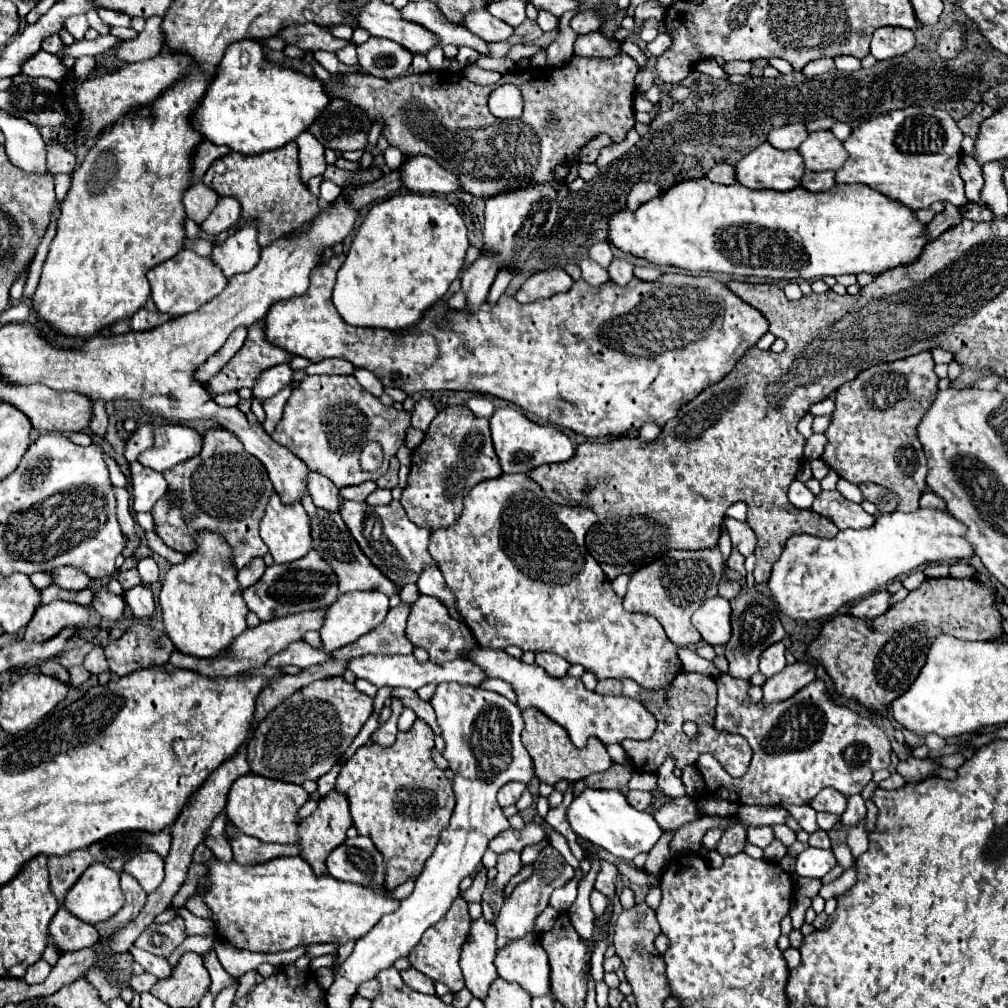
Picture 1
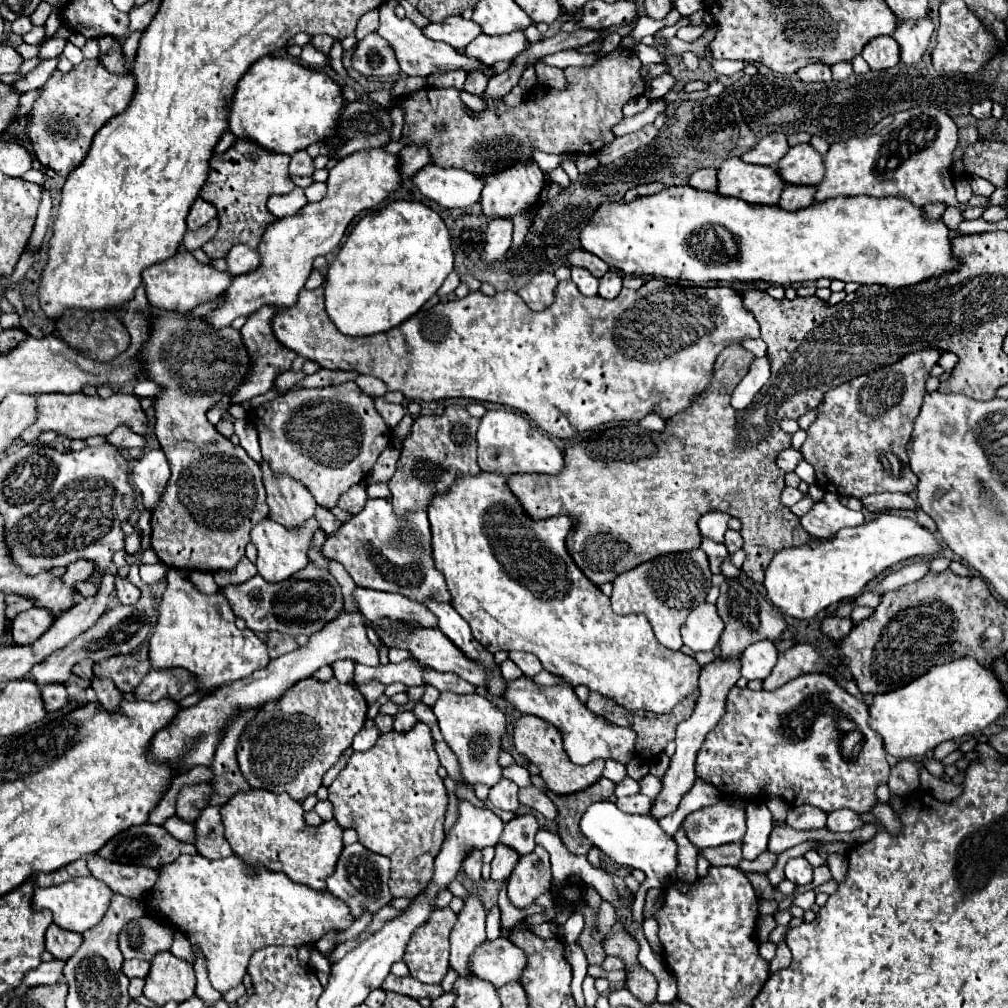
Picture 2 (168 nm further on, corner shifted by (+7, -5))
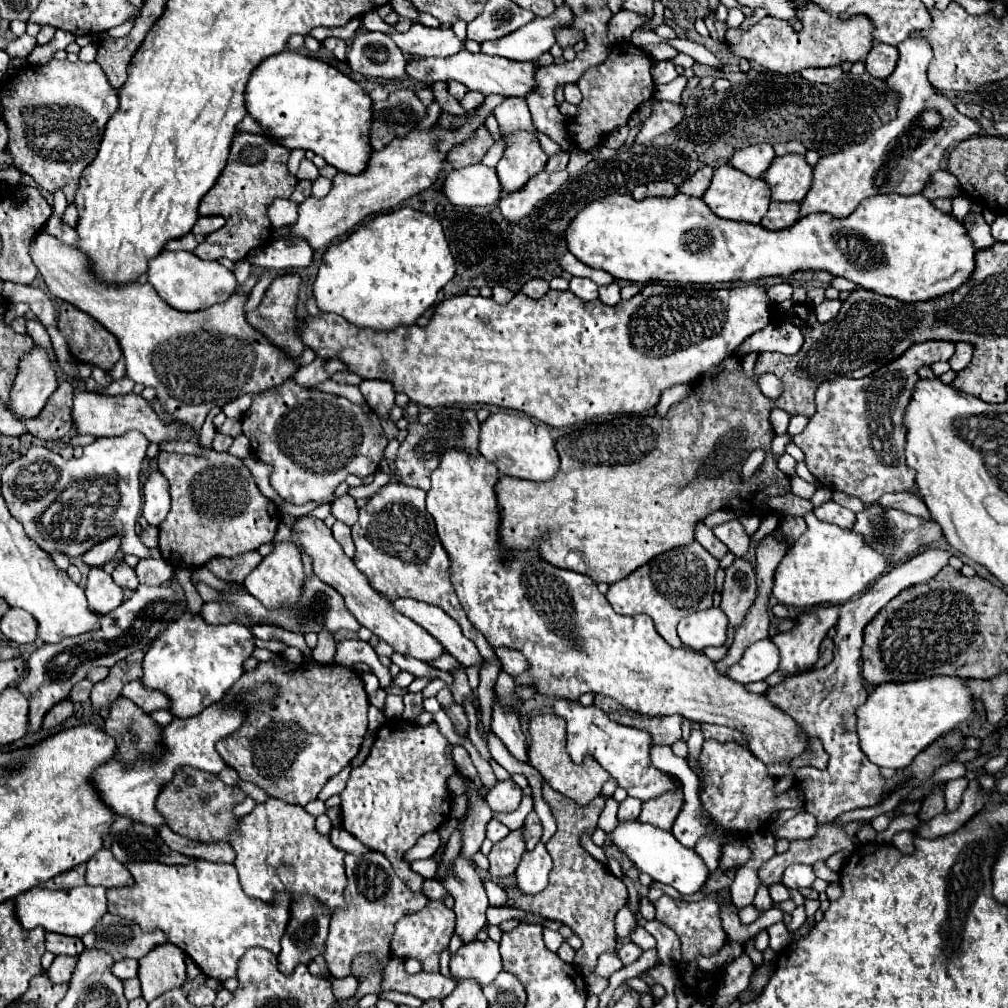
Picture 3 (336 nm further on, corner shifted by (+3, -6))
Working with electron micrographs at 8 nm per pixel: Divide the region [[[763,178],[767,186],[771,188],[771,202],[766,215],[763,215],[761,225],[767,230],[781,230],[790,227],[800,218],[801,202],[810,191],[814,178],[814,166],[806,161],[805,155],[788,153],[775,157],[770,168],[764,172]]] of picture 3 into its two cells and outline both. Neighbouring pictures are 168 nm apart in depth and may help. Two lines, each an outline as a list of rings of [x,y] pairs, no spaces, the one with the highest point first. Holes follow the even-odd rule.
[[[788,153],[775,157],[763,178],[771,188],[771,202],[802,202],[813,182],[814,166],[806,161],[805,155]]]
[[[770,202],[766,215],[763,215],[761,225],[767,230],[781,230],[790,227],[798,221],[801,202]]]

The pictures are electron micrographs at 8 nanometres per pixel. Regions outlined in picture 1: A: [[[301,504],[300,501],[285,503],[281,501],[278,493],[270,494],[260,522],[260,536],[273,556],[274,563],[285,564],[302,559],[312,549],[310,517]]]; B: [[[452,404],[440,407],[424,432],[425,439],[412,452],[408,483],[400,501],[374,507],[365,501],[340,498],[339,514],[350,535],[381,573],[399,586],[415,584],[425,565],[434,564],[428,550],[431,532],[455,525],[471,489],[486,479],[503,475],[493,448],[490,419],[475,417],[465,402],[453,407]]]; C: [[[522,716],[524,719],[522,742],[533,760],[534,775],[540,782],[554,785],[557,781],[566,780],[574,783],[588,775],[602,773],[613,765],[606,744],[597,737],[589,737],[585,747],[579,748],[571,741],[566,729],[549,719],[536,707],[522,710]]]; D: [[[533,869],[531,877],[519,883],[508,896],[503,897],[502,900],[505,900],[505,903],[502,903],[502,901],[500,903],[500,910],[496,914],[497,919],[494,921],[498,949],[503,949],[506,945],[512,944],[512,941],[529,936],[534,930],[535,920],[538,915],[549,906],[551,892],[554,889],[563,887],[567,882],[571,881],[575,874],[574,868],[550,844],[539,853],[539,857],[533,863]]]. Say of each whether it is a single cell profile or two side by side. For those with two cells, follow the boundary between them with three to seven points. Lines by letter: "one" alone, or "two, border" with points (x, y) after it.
A: one
B: two, border (400, 501), (406, 516), (430, 532)
C: one
D: one

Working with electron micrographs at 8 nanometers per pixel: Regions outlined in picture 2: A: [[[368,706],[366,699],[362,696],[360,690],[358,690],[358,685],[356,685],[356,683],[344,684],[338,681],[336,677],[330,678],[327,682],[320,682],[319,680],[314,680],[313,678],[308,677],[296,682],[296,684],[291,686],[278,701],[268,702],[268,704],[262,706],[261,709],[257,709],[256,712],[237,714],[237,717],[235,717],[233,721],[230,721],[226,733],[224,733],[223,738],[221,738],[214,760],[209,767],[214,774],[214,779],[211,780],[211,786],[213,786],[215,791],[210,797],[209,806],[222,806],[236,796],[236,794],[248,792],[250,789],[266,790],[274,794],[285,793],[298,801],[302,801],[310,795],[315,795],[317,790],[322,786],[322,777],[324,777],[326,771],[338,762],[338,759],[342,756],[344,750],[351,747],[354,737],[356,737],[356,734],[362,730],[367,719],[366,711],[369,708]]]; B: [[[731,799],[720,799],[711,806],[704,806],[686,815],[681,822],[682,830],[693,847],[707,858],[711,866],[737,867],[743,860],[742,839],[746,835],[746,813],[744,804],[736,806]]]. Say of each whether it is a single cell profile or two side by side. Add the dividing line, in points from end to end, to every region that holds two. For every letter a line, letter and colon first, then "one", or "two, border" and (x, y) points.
A: two, border (255, 712), (238, 734), (238, 740), (234, 749), (234, 758), (239, 771), (251, 788)
B: two, border (741, 843), (739, 841), (721, 843), (705, 847), (700, 852)

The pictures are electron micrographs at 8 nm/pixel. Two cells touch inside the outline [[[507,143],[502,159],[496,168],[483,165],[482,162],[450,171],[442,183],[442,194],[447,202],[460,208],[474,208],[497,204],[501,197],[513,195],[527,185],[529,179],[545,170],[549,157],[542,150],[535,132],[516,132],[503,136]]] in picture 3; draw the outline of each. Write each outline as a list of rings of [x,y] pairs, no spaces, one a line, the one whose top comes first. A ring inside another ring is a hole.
[[[516,132],[503,136],[507,143],[502,159],[496,165],[501,187],[500,196],[521,191],[529,179],[545,170],[549,157],[542,150],[535,132]]]
[[[482,162],[450,171],[441,189],[447,202],[460,208],[497,204],[501,198],[495,168]]]

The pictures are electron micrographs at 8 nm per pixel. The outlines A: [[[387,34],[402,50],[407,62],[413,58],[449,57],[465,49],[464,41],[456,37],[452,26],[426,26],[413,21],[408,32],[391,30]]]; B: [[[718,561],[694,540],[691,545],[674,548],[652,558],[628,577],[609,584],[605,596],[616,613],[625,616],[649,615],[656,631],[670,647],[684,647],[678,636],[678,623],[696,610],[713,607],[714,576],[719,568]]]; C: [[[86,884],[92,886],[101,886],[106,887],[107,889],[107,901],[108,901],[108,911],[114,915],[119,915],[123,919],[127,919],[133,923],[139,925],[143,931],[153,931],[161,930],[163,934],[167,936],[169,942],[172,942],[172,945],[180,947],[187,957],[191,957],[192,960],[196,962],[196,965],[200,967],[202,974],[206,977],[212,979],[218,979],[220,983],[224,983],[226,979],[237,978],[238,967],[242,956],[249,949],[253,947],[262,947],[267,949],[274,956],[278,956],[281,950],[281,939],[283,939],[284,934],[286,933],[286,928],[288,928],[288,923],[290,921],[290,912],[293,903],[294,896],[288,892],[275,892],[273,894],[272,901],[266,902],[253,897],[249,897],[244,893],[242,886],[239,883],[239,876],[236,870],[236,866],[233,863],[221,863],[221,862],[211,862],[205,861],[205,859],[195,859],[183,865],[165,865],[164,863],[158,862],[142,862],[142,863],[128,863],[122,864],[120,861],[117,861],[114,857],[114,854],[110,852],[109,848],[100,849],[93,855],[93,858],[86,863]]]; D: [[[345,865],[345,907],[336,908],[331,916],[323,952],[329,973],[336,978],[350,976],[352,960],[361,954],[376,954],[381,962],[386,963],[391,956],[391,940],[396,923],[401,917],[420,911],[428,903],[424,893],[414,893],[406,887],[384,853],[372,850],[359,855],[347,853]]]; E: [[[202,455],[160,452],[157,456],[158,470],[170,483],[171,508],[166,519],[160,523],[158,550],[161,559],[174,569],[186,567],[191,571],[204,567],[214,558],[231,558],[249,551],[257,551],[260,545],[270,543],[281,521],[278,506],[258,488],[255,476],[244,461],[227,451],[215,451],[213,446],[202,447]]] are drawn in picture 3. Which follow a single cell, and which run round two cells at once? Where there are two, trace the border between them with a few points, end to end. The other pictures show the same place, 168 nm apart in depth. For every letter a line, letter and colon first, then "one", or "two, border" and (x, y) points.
A: one
B: one
C: two, border (125, 864), (124, 866), (133, 878), (134, 883), (107, 890)
D: one
E: one

